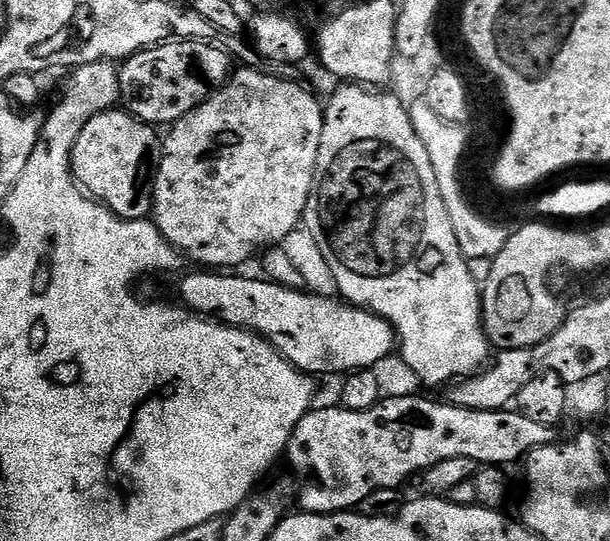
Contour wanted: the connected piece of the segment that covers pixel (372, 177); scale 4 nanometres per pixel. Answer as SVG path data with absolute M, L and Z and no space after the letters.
M344 82L340 89L323 105L324 125L322 126L322 146L318 146L318 162L316 163L316 186L308 200L308 209L304 211L303 227L314 234L322 255L333 271L333 279L337 283L336 291L347 303L364 308L375 316L380 316L388 323L398 337L398 352L404 357L406 365L414 370L421 385L429 384L432 388L440 388L459 382L469 376L476 375L489 363L490 345L488 335L484 333L484 309L482 307L482 288L472 277L469 261L464 255L461 237L457 225L448 212L446 202L438 190L438 178L434 178L434 166L430 166L430 154L426 154L426 146L422 146L422 138L414 134L414 126L408 110L393 94L384 90L369 90L367 87Z

